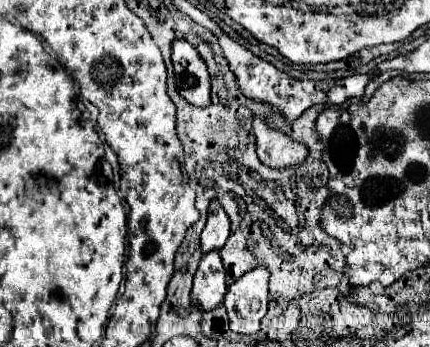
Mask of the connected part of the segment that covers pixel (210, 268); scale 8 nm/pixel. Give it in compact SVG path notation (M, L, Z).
M212 250L202 256L200 266L194 276L194 288L192 288L192 300L194 306L202 310L216 308L226 294L226 282L224 282L224 266L218 250Z

